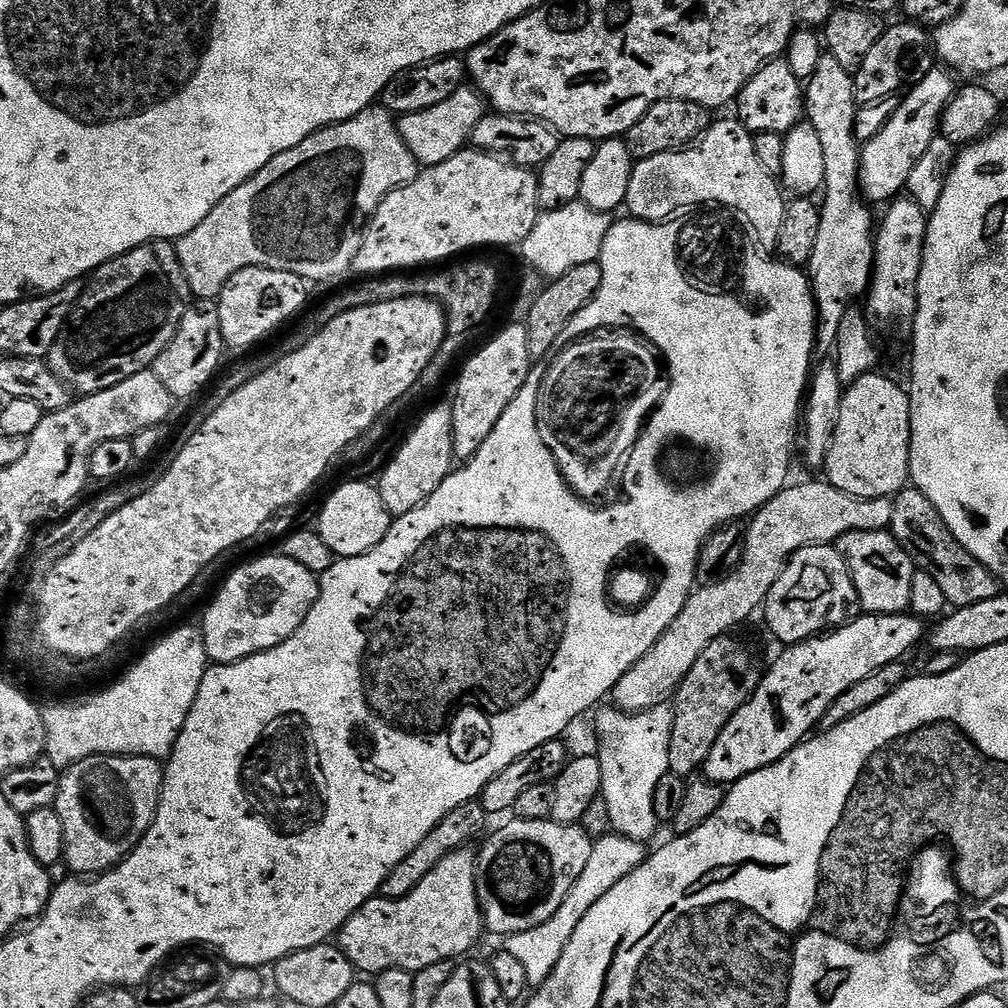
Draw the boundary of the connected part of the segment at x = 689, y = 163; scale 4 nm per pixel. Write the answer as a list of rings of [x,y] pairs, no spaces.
[[[731,119],[709,123],[695,144],[678,152],[663,152],[635,161],[630,190],[626,190],[624,199],[627,215],[647,224],[663,224],[676,218],[679,212],[715,206],[738,218],[749,237],[765,253],[775,253],[786,196],[777,177],[766,174],[766,169],[758,163],[753,133],[739,119]]]

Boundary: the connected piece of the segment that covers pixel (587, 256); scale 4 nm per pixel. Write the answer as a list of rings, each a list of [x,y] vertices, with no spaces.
[[[582,203],[567,204],[558,210],[541,211],[534,230],[522,245],[524,264],[539,272],[544,278],[555,278],[574,270],[574,266],[586,266],[586,262],[597,262],[606,242],[606,234],[612,229],[613,217],[607,212],[590,210]]]

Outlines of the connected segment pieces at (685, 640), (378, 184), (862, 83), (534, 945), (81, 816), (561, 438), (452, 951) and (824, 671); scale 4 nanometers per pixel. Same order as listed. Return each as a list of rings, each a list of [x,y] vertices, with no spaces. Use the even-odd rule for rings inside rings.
[[[796,484],[785,486],[766,506],[751,517],[744,533],[746,550],[742,562],[724,580],[705,588],[697,587],[688,597],[682,614],[670,622],[666,634],[613,686],[610,700],[621,712],[641,712],[665,703],[690,674],[690,666],[698,662],[698,654],[719,636],[729,635],[743,620],[761,611],[774,582],[784,565],[798,550],[815,544],[835,545],[846,534],[860,530],[891,529],[894,506],[887,496],[858,498],[838,490],[834,485]]]
[[[383,106],[362,110],[354,118],[319,128],[306,142],[298,142],[282,154],[270,158],[258,174],[238,186],[194,230],[175,241],[176,256],[180,259],[186,282],[193,297],[200,302],[212,302],[238,274],[247,268],[286,270],[298,274],[305,282],[332,280],[351,269],[354,254],[360,249],[360,238],[368,219],[394,190],[406,186],[418,171],[416,159],[396,129],[393,113]]]
[[[903,22],[885,27],[884,33],[874,42],[870,54],[862,58],[862,66],[855,69],[852,81],[857,105],[873,104],[883,100],[891,100],[905,87],[904,79],[908,76],[908,67],[912,64],[912,84],[922,82],[926,74],[937,63],[936,53],[930,43],[930,32],[927,27],[915,22]],[[904,84],[904,85],[903,85]],[[901,87],[901,88],[900,88]],[[900,88],[900,89],[899,89]]]
[[[609,834],[599,837],[593,843],[590,850],[590,859],[587,860],[586,866],[582,869],[582,874],[578,874],[578,882],[570,886],[570,894],[566,894],[566,902],[558,906],[554,913],[554,918],[542,926],[534,926],[534,930],[522,930],[522,934],[514,934],[503,941],[503,951],[511,954],[526,970],[526,978],[529,985],[539,986],[550,978],[554,966],[558,966],[558,958],[562,958],[562,950],[566,950],[566,942],[574,938],[574,930],[578,930],[578,922],[586,918],[590,906],[598,902],[611,888],[618,886],[622,878],[634,874],[638,866],[648,859],[650,852],[641,841],[631,840],[625,836]]]
[[[91,756],[63,769],[54,807],[62,818],[62,834],[66,834],[63,863],[68,865],[69,873],[92,878],[129,856],[154,822],[163,785],[164,764],[145,756]]]
[[[608,334],[605,336],[608,336],[605,340],[596,340],[600,338],[581,339],[579,342],[569,344],[563,352],[559,353],[559,355],[548,364],[548,372],[544,376],[544,381],[540,384],[540,393],[538,394],[538,402],[536,403],[536,425],[540,431],[542,442],[550,450],[554,462],[558,466],[558,470],[564,475],[564,481],[566,481],[569,486],[572,487],[573,492],[585,502],[599,501],[596,499],[611,486],[612,479],[614,479],[615,476],[617,479],[618,473],[621,471],[628,453],[631,452],[632,447],[636,445],[636,439],[640,436],[641,428],[644,427],[648,417],[656,411],[656,407],[660,405],[660,400],[666,391],[666,376],[662,371],[661,361],[658,359],[657,353],[653,351],[647,343],[641,342],[632,334]]]
[[[460,848],[454,854],[446,854],[406,898],[370,899],[341,926],[338,947],[350,958],[357,973],[406,970],[414,974],[434,962],[469,955],[467,952],[482,933],[480,903],[476,897],[478,860],[470,853],[468,848]]]
[[[860,614],[839,625],[835,630],[825,631],[811,640],[803,640],[801,644],[793,644],[783,649],[784,653],[772,664],[772,669],[765,671],[760,678],[760,685],[754,694],[726,722],[726,730],[718,734],[718,742],[714,742],[714,750],[710,750],[710,758],[706,758],[702,772],[716,784],[731,786],[742,778],[778,762],[790,750],[809,739],[810,733],[819,725],[821,718],[830,710],[830,706],[850,686],[862,682],[874,670],[882,670],[882,666],[903,661],[904,655],[926,636],[926,624],[920,617],[911,614],[898,616],[873,616]]]

